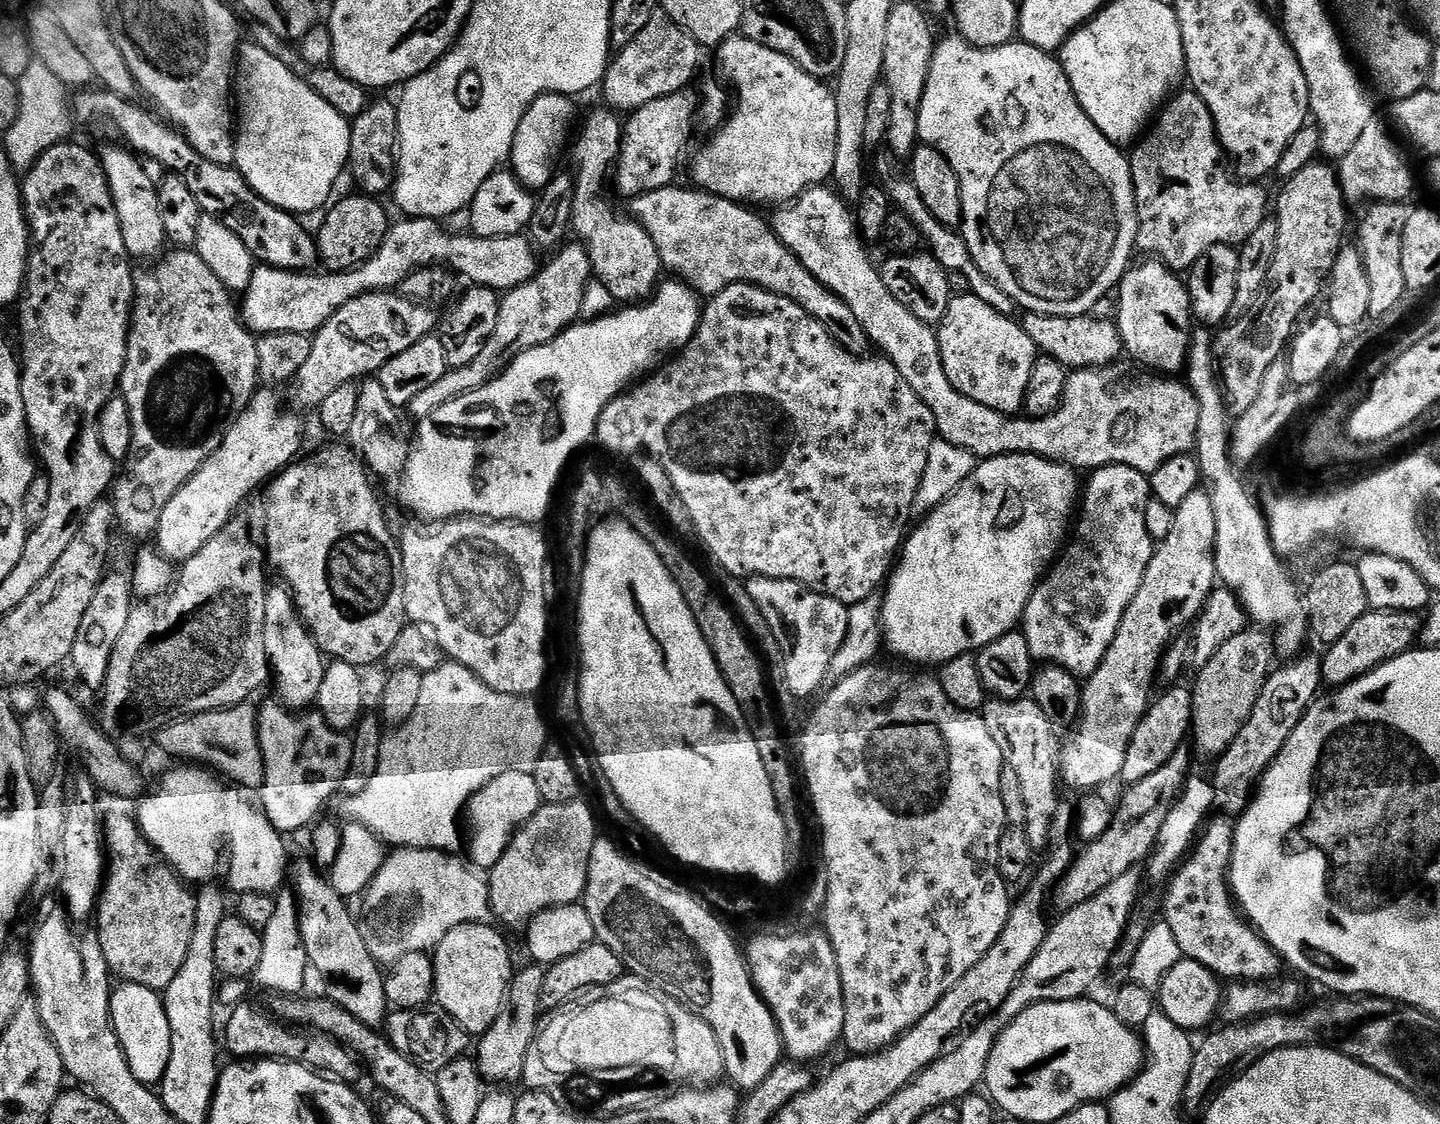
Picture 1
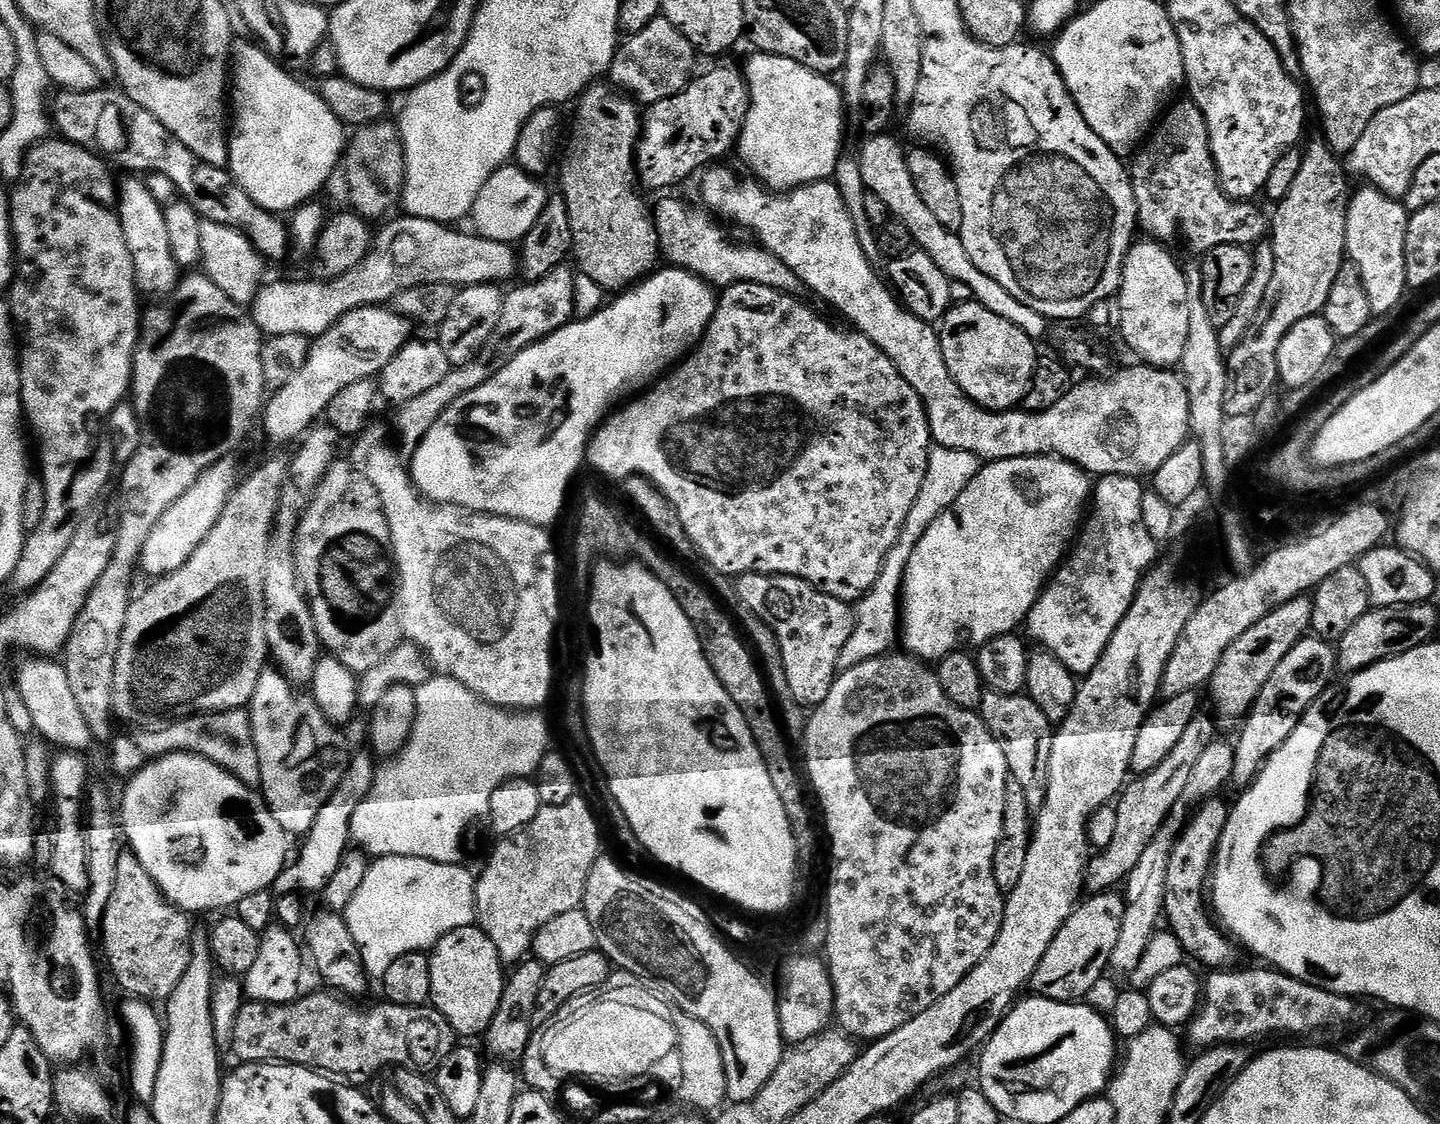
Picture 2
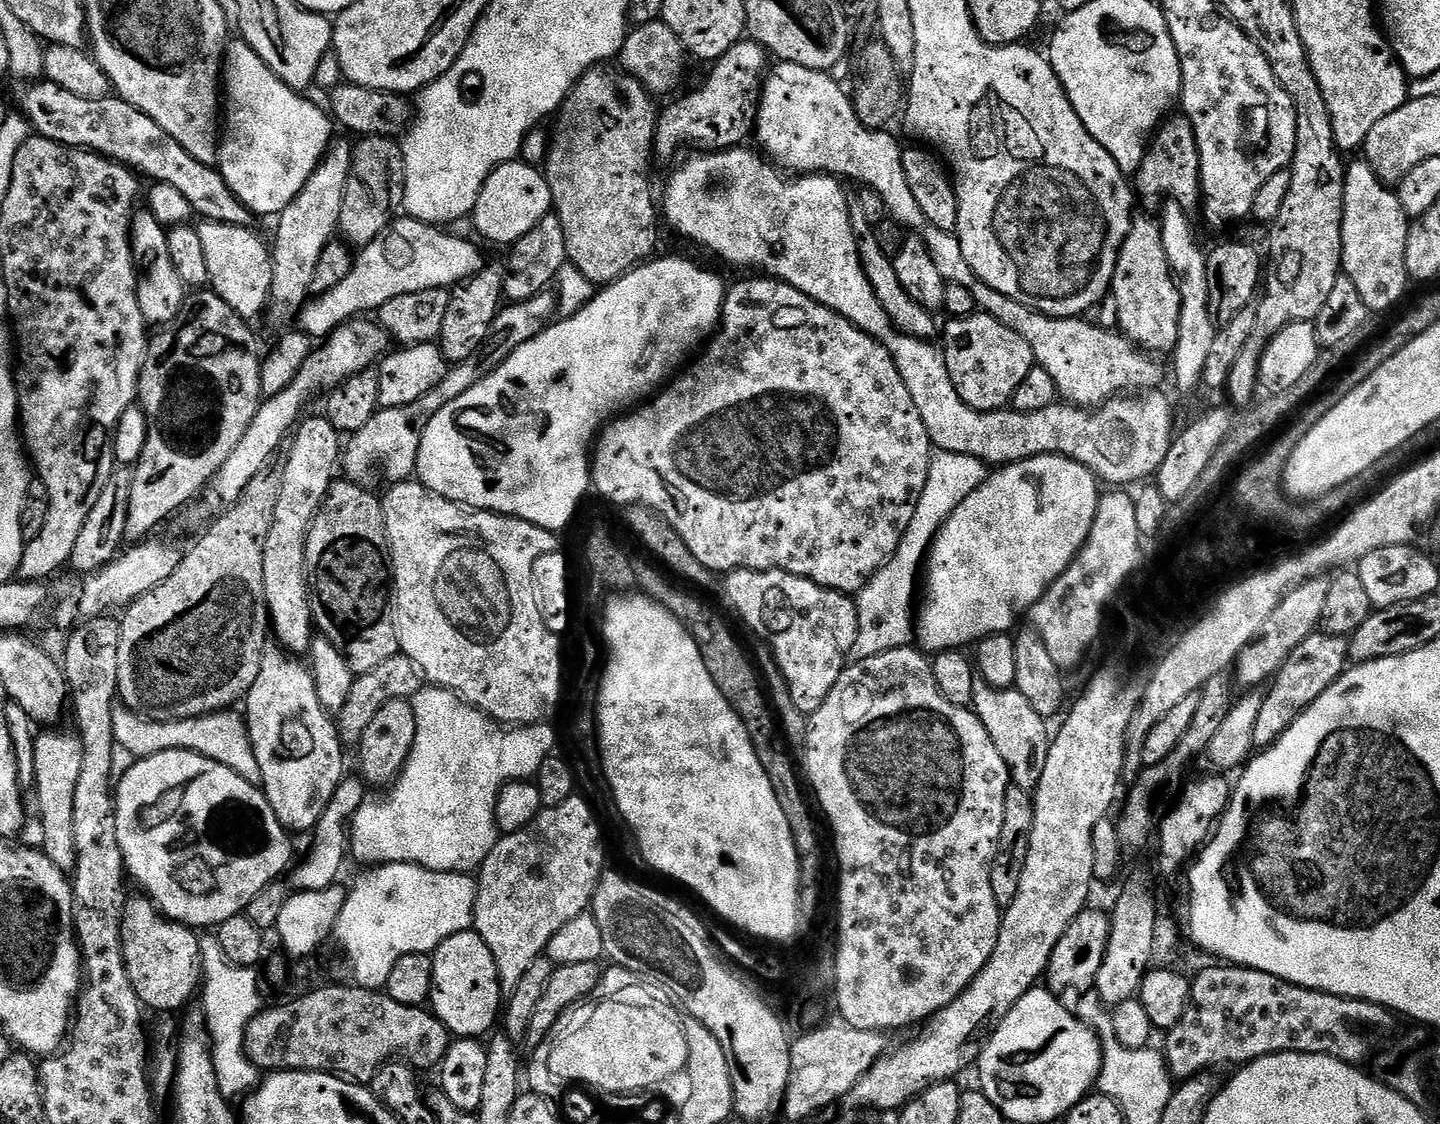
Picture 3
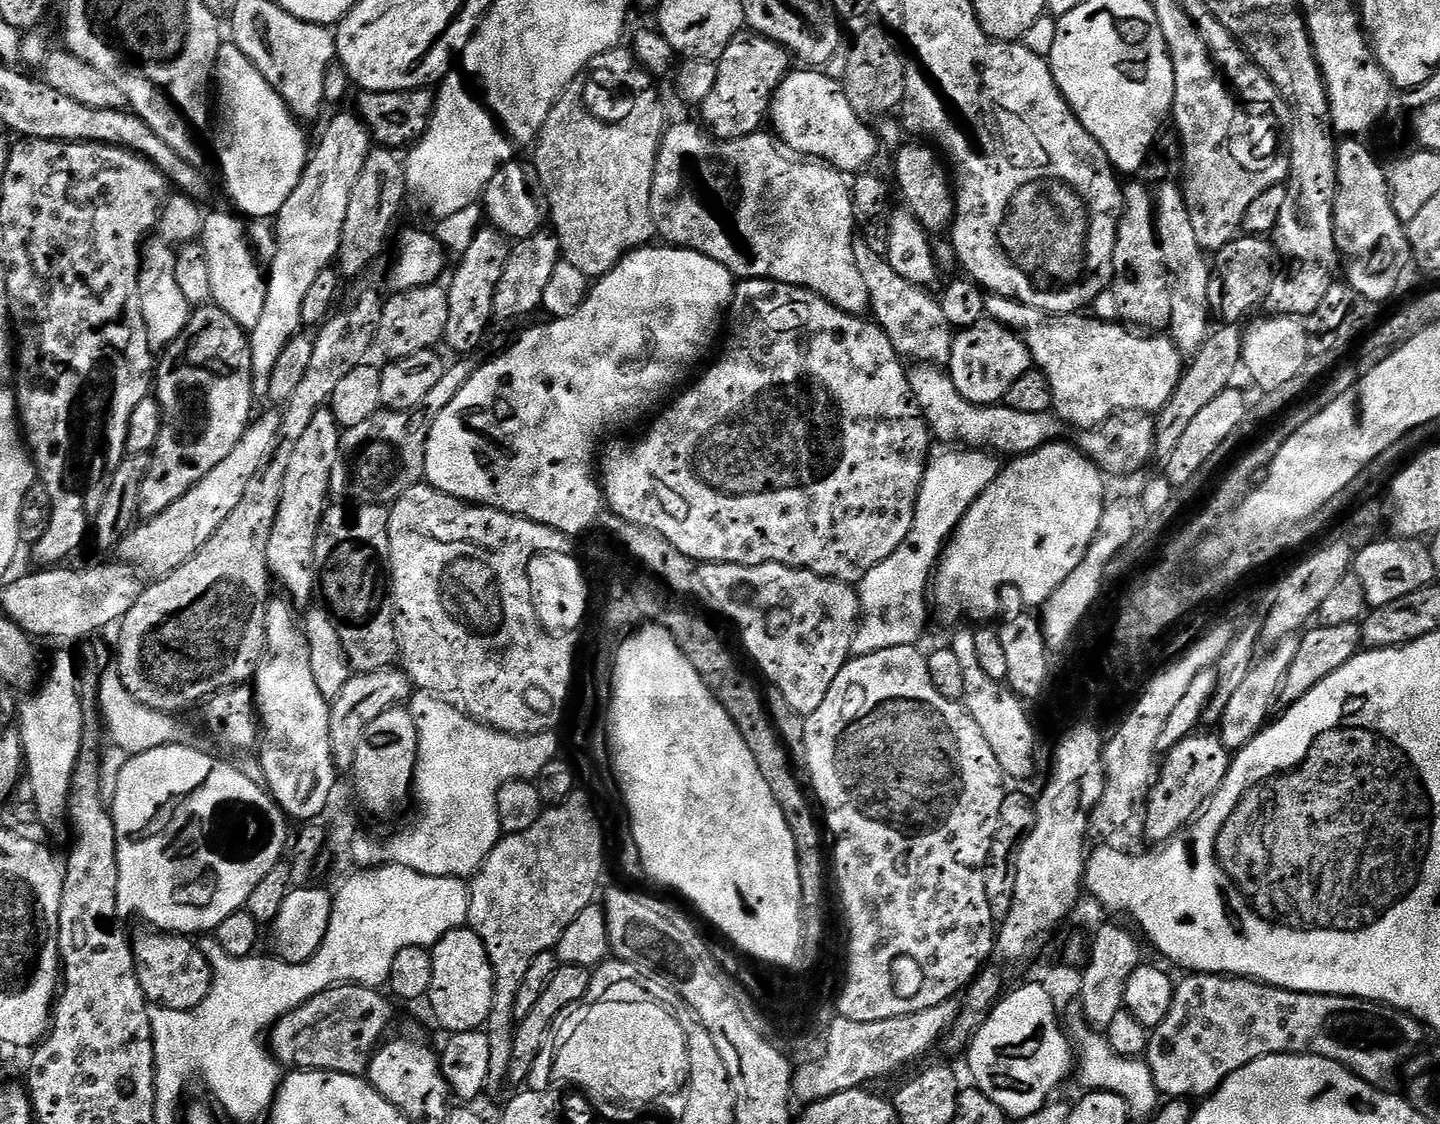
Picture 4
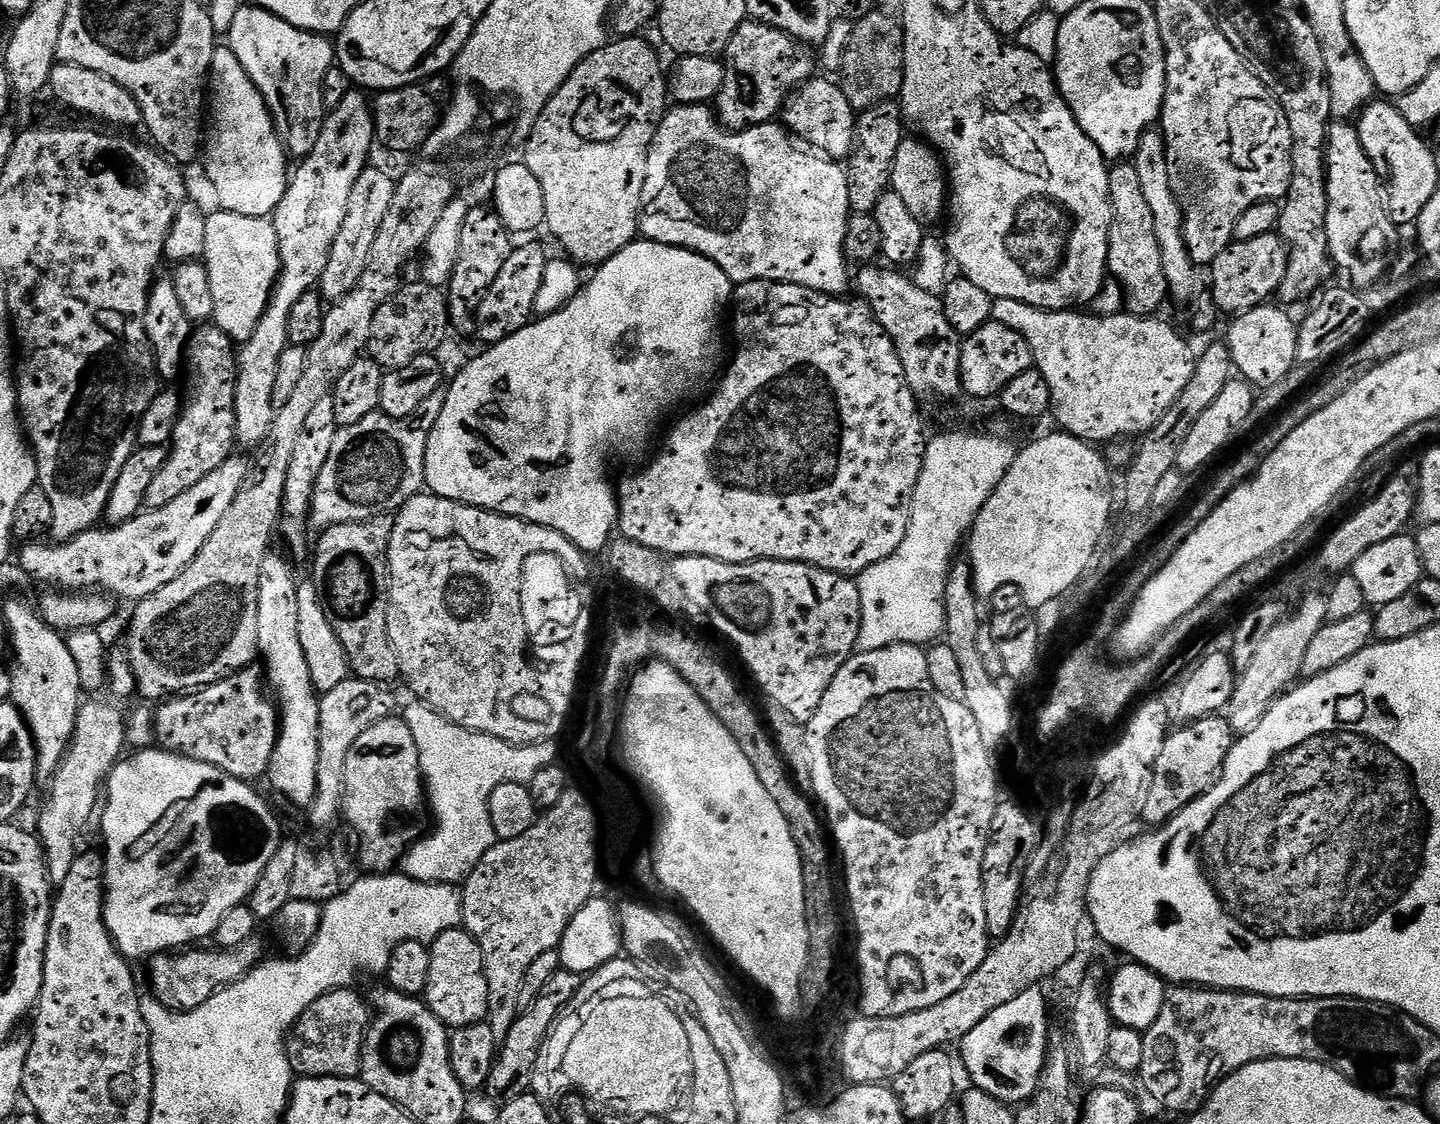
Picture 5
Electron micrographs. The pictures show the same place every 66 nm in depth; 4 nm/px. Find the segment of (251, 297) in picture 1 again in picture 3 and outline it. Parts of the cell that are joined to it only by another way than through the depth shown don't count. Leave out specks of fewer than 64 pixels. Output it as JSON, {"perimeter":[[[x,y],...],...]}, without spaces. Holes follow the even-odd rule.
{"perimeter":[[[393,219],[388,229],[378,234],[378,238],[374,238],[374,242],[359,249],[350,274],[346,274],[346,278],[342,278],[342,282],[338,282],[334,290],[326,290],[321,296],[309,299],[301,307],[298,313],[299,331],[313,338],[327,338],[341,324],[347,324],[349,320],[357,319],[361,314],[375,313],[386,302],[390,302],[390,298],[398,298],[402,294],[418,294],[435,288],[451,289],[477,275],[485,267],[486,261],[480,257],[479,250],[471,244],[471,239],[457,236],[435,224],[423,224],[421,220],[400,219]]]}

